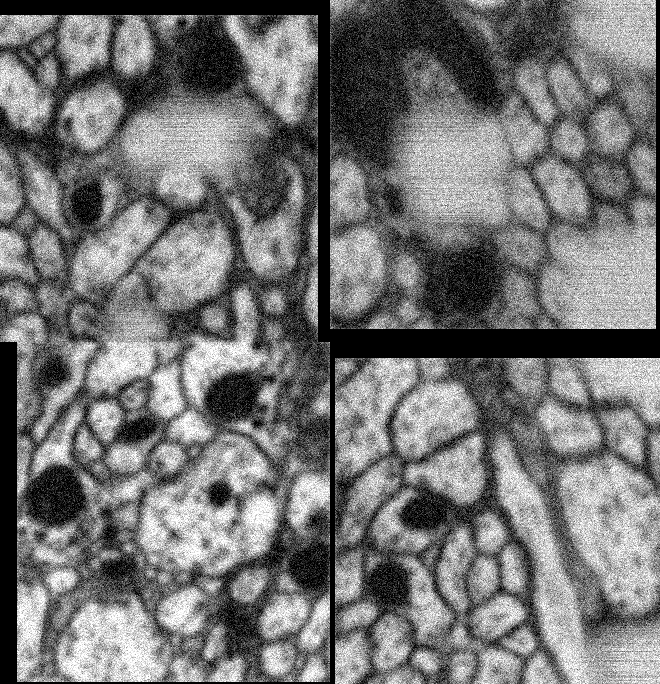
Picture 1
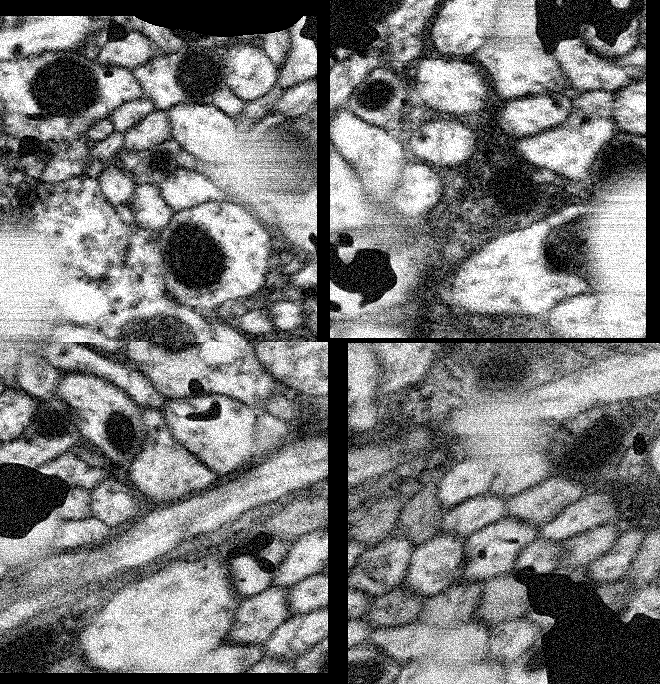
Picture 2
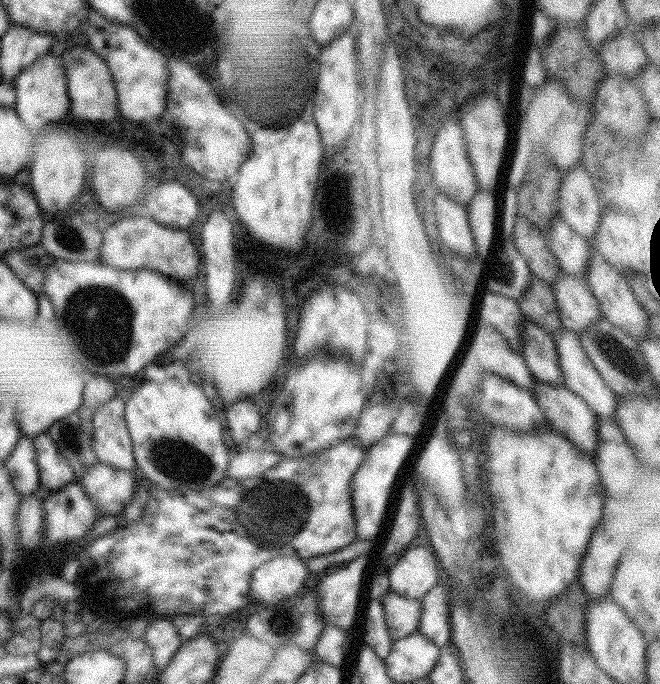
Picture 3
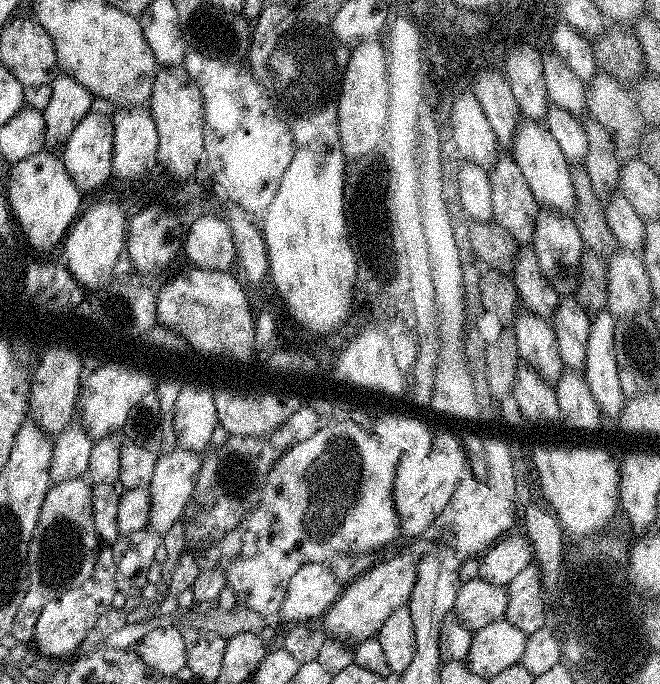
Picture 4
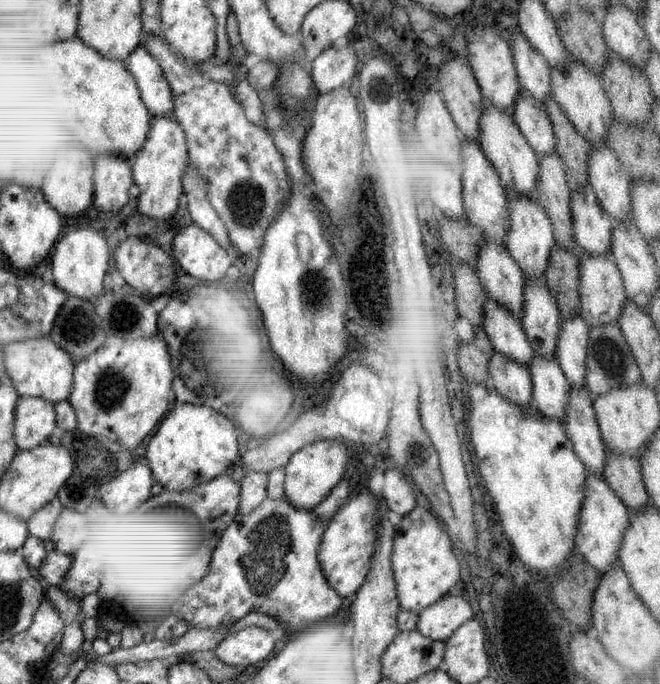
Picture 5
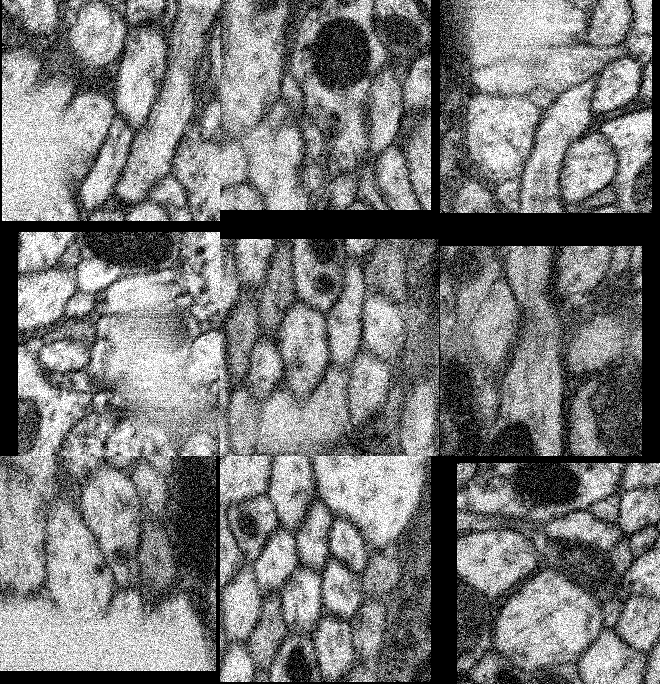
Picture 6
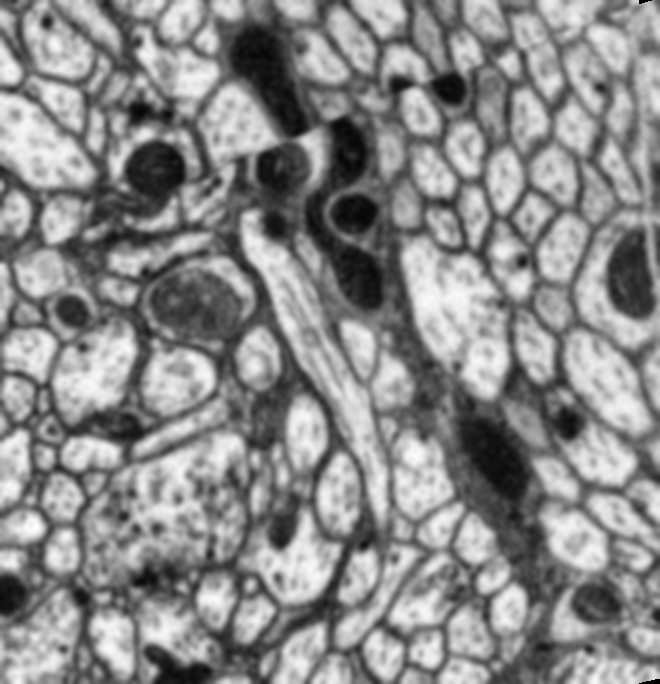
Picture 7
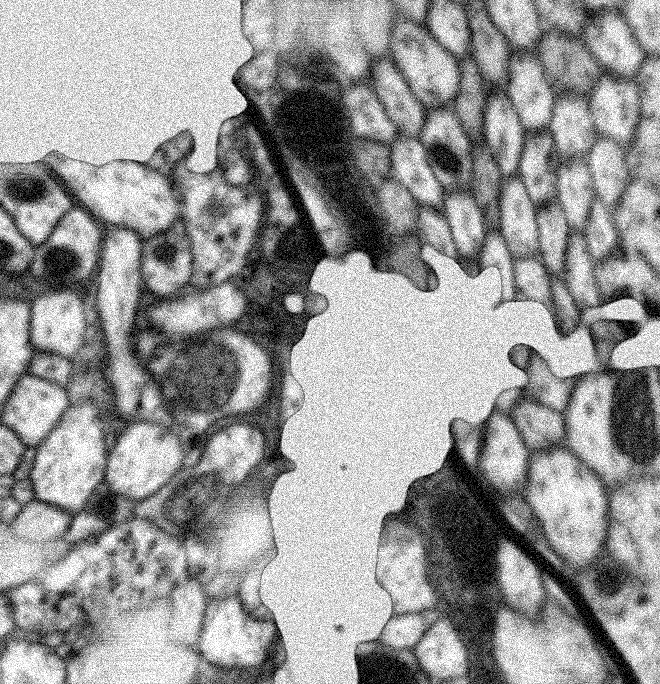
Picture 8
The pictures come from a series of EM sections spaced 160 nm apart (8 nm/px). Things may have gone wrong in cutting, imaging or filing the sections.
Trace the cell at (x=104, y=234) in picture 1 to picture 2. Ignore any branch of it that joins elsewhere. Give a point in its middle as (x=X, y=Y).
(x=378, y=157)

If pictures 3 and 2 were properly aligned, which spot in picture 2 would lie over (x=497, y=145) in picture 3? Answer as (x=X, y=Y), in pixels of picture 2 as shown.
(x=574, y=492)

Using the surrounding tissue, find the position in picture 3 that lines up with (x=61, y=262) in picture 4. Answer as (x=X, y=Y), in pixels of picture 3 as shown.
(x=22, y=203)

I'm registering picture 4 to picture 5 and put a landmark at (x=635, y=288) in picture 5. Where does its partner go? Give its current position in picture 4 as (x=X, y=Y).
(x=656, y=258)

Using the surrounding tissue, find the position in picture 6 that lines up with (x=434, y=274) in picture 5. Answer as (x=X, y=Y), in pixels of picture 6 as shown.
(x=393, y=632)

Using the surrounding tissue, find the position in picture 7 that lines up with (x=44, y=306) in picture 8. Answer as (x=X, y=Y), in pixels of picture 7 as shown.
(x=23, y=279)

